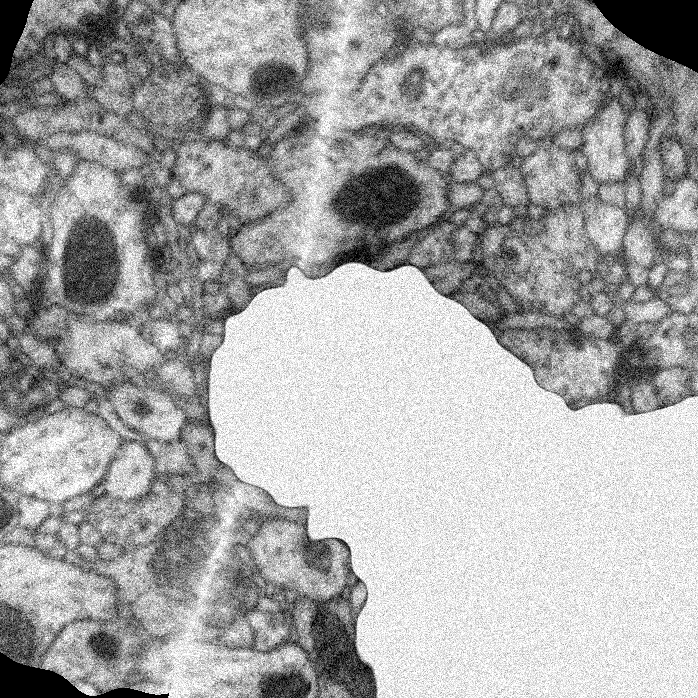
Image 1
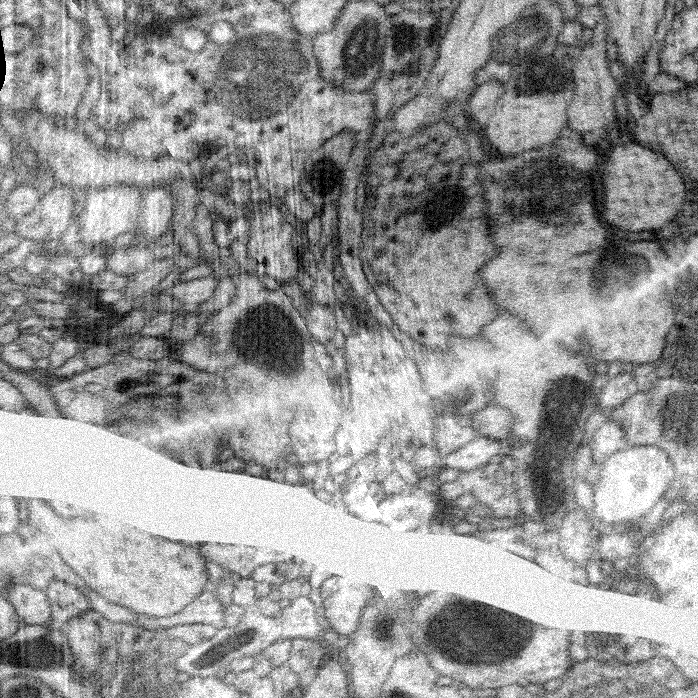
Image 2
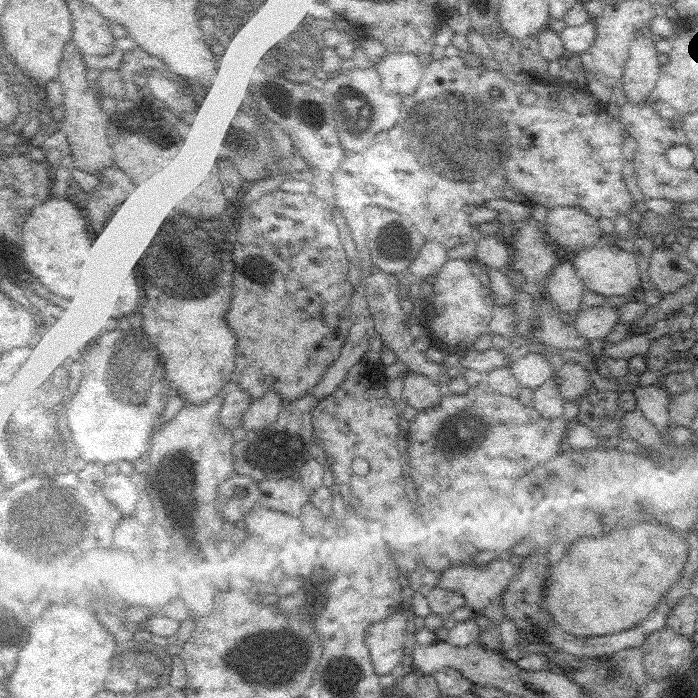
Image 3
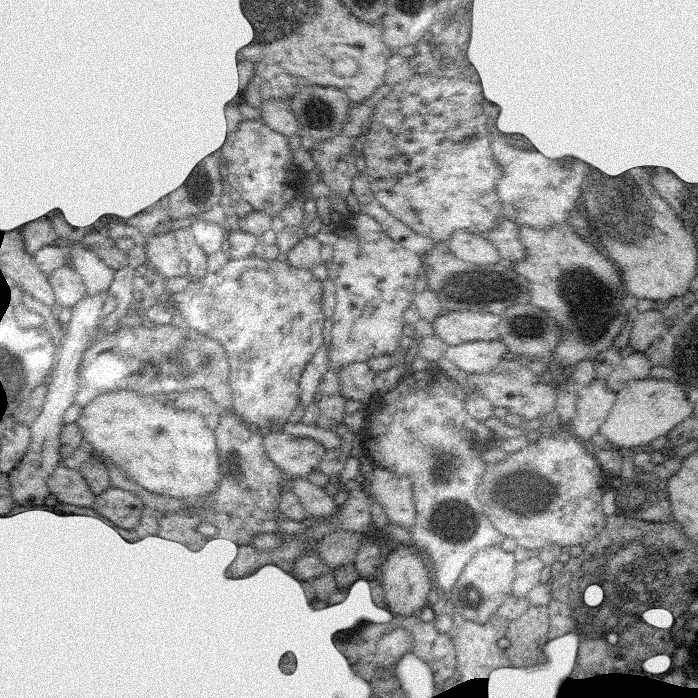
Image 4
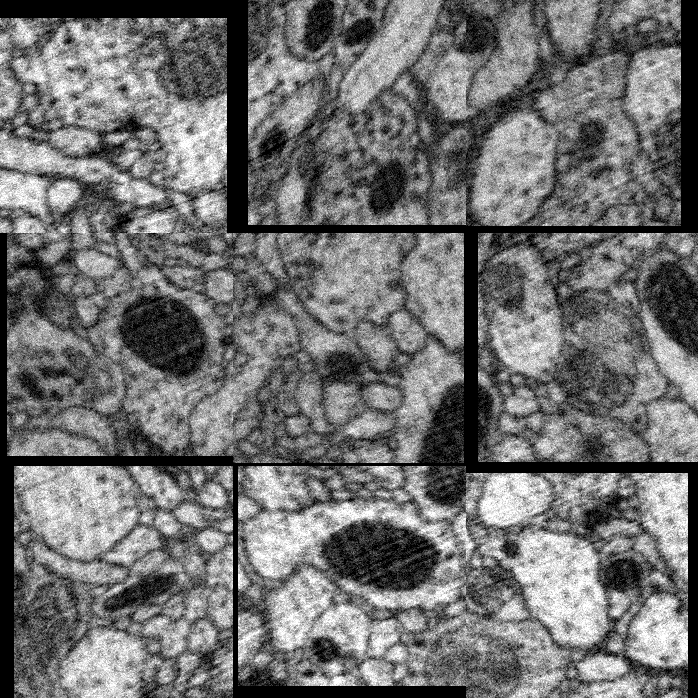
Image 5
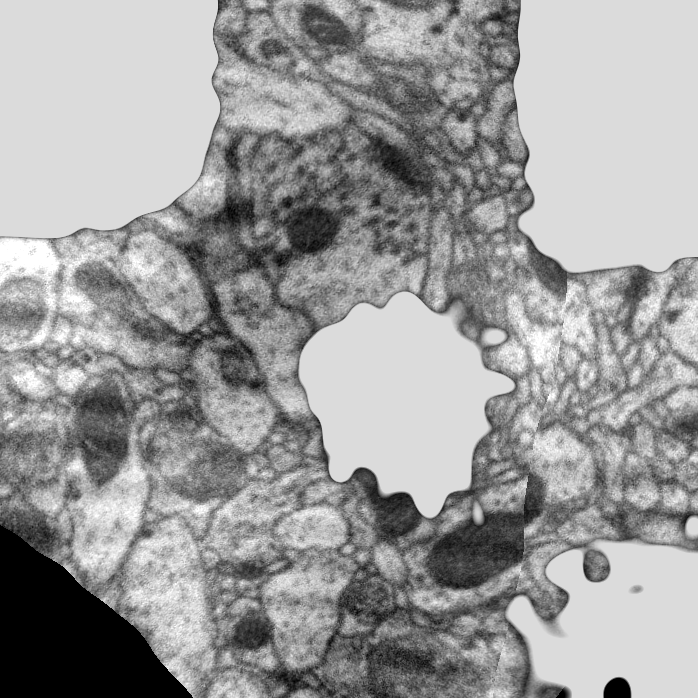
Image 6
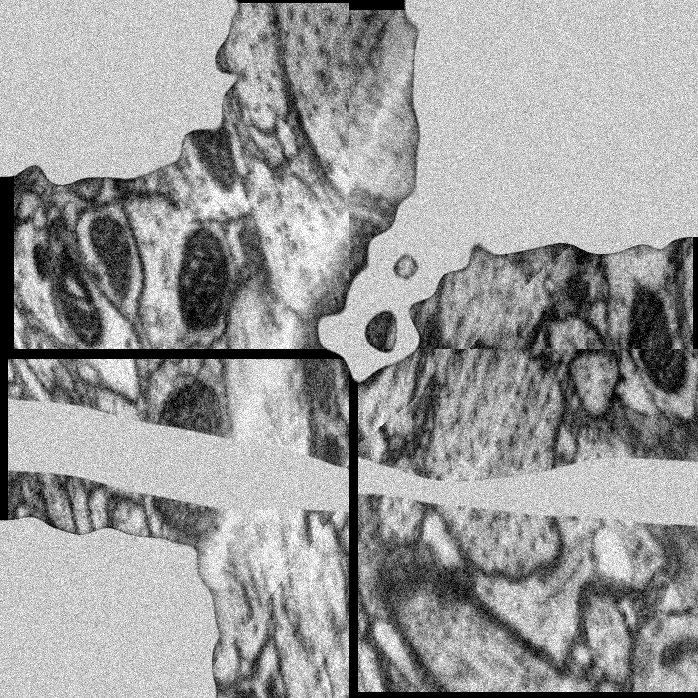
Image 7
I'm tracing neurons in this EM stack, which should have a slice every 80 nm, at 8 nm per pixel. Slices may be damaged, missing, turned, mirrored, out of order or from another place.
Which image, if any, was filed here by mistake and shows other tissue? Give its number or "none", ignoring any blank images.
7

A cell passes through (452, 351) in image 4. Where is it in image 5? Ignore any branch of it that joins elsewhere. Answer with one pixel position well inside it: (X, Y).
(374, 423)

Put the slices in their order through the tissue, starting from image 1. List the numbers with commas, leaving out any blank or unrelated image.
1, 6, 5, 2, 3, 4

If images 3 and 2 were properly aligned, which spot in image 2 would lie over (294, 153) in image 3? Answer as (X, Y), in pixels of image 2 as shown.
(422, 81)

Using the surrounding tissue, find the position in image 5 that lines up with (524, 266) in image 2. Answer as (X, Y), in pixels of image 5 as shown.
(425, 261)

